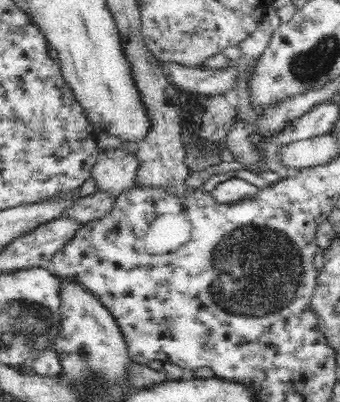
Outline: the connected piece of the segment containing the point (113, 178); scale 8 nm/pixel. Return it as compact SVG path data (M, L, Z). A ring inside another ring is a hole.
M121 149L104 151L92 168L91 180L98 193L114 200L138 184L137 172L135 155Z

